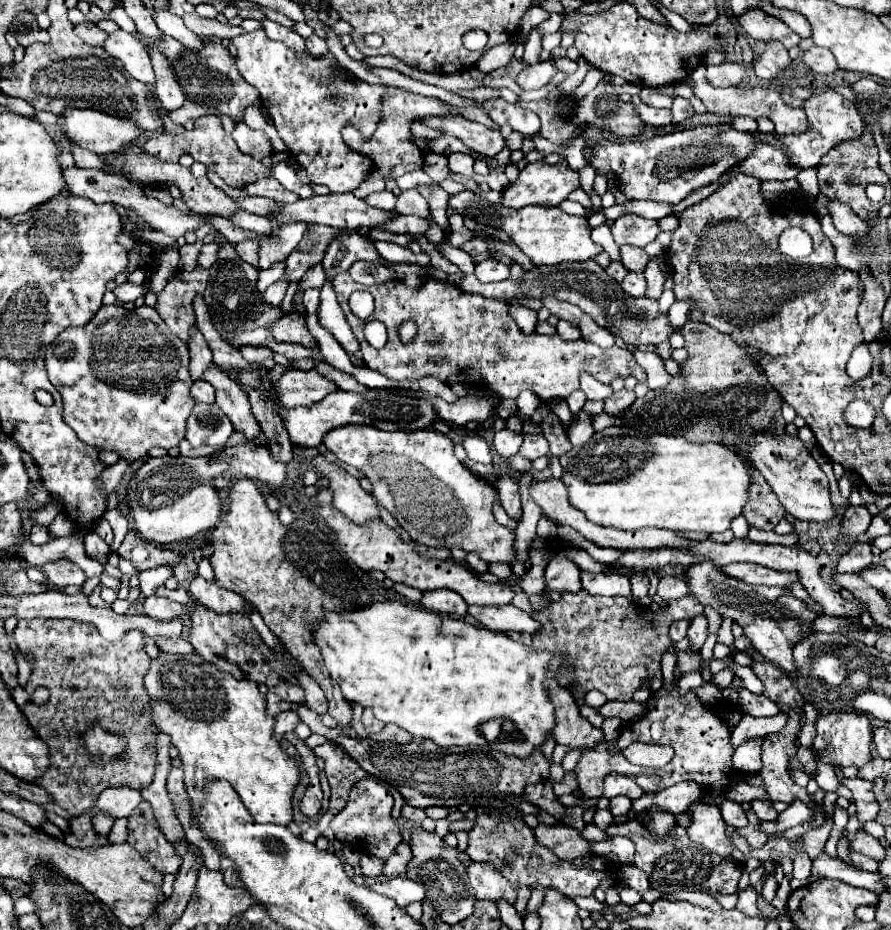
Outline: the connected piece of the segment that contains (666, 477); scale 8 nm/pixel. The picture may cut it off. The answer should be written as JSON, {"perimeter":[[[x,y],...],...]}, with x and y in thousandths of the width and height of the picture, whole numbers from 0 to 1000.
{"perimeter":[[[684,458],[675,465],[668,465],[661,477],[641,482],[627,492],[627,497],[632,501],[630,516],[636,523],[639,542],[652,548],[661,561],[695,570],[746,568],[758,572],[814,572],[818,561],[832,553],[832,546],[838,540],[838,525],[843,516],[832,492],[809,477],[778,477],[769,471],[746,467],[708,471],[695,458]]]}

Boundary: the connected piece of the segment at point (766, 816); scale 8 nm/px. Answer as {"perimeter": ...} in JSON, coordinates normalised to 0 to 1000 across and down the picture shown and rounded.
{"perimeter":[[[843,860],[843,869],[852,882],[868,882],[868,877],[872,877],[863,860]]]}

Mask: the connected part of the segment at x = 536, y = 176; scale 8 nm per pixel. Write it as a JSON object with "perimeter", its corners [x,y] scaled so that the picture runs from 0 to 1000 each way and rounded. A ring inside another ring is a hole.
{"perimeter":[[[598,174],[585,183],[578,198],[565,204],[565,219],[571,224],[585,224],[607,217],[625,222],[650,200],[650,185],[643,183],[636,174],[623,178]]]}

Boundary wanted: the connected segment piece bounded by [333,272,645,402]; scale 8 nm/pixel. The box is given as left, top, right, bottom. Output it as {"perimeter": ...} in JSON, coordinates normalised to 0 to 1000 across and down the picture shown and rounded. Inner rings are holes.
{"perimeter":[[[383,292],[374,301],[378,325],[385,331],[387,342],[392,344],[394,355],[405,370],[410,391],[439,409],[470,409],[475,404],[490,404],[502,411],[504,404],[515,404],[524,396],[531,396],[540,404],[540,413],[562,430],[580,428],[585,419],[596,419],[612,432],[636,428],[641,422],[645,422],[652,400],[661,400],[677,413],[686,413],[692,404],[701,406],[706,402],[710,402],[717,411],[724,411],[724,400],[713,389],[706,376],[699,376],[695,372],[675,376],[670,370],[663,370],[654,363],[636,368],[625,359],[589,359],[569,338],[569,327],[547,323],[538,316],[524,316],[515,312],[515,308],[488,299],[479,299],[468,310],[459,310],[450,301],[437,301],[410,310],[421,320],[421,335],[416,338],[416,342],[430,346],[437,361],[432,374],[421,376],[407,363],[405,344],[392,338],[392,318],[405,310],[407,308],[394,301],[392,292]],[[443,344],[464,344],[468,348],[470,357],[461,370],[448,368]]]}

